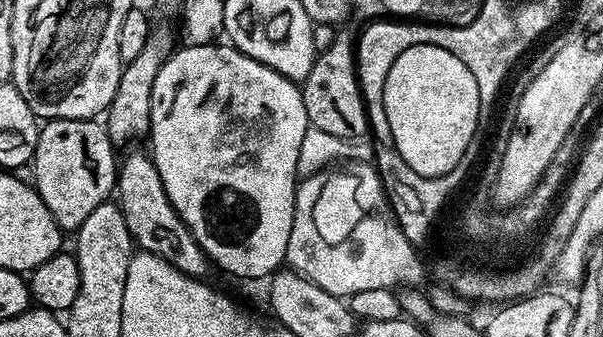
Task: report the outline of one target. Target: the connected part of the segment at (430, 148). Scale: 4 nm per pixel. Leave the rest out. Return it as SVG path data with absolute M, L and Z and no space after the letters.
M410 46L394 58L390 74L386 74L384 105L394 146L414 174L444 176L454 170L460 159L469 155L476 128L481 127L478 82L466 62L442 46Z

